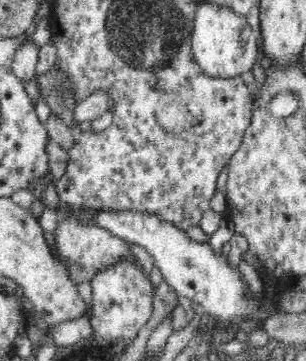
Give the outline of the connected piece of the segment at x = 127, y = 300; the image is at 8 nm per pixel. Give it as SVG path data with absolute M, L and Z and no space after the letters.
M122 262L106 270L97 270L91 283L92 301L88 316L95 334L109 342L131 342L153 312L156 287L152 285L150 278L137 265Z

